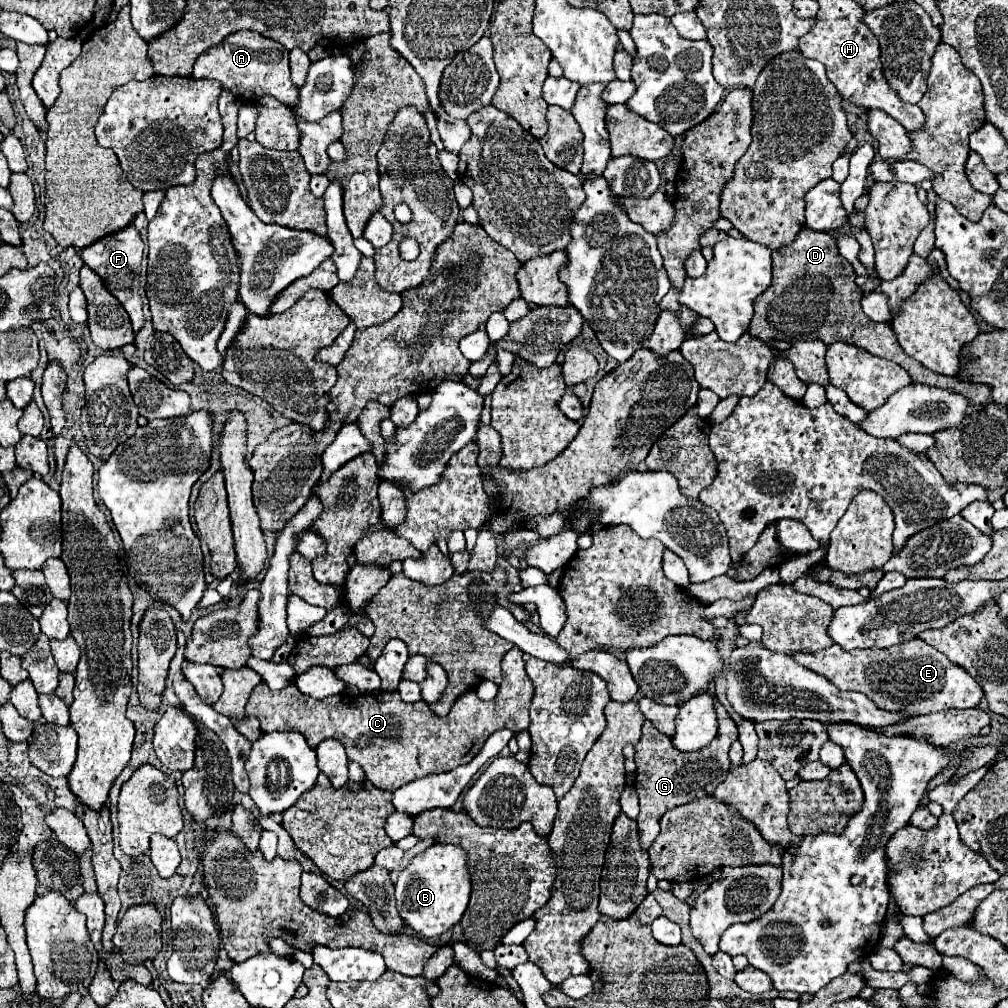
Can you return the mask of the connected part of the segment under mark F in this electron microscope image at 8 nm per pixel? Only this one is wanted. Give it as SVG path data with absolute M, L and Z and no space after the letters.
M128 224L128 228L122 228L120 232L114 232L112 236L104 236L90 244L88 248L80 250L80 258L88 268L92 268L104 282L104 286L120 300L120 304L126 308L134 332L138 332L144 324L144 314L142 314L142 300L138 296L140 288L140 260L142 260L142 250L144 242L136 230L134 224Z

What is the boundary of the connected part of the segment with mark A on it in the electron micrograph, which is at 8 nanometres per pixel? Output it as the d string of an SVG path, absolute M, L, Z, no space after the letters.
M240 30L224 38L222 44L202 52L194 64L194 78L210 78L220 82L220 86L232 92L238 100L246 104L260 102L262 96L272 96L290 108L298 100L298 88L290 80L290 66L288 66L288 50L270 38L264 38L252 30Z

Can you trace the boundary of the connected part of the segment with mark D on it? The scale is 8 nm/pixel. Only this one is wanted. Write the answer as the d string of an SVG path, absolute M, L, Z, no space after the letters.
M802 228L802 232L796 236L796 240L790 246L772 250L772 262L774 262L772 284L756 300L754 318L748 330L760 340L796 342L796 340L818 338L818 340L824 340L824 344L834 344L834 342L856 344L876 356L882 356L900 364L914 382L956 390L964 394L972 404L986 404L990 401L991 388L989 386L966 382L960 376L944 376L944 374L928 372L928 368L912 360L900 348L890 324L872 322L868 320L868 316L864 316L860 308L860 300L864 292L854 282L856 280L854 268L850 266L848 260L844 260L844 256L840 256L836 238L832 238L828 232Z

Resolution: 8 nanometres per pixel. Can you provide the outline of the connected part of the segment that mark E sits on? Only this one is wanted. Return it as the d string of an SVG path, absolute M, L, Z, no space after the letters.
M920 638L884 650L842 650L838 644L832 644L820 652L792 654L792 658L800 666L826 676L838 690L866 694L882 710L902 710L920 716L950 708L976 708L984 696L980 684L964 668L952 664L942 652Z

